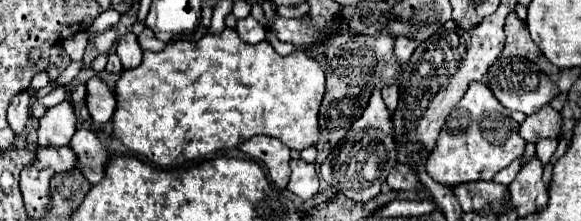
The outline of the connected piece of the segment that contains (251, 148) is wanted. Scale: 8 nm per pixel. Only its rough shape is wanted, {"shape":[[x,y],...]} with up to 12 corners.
{"shape":[[254,136],[240,150],[262,162],[270,180],[284,190],[290,150],[270,136]]}

